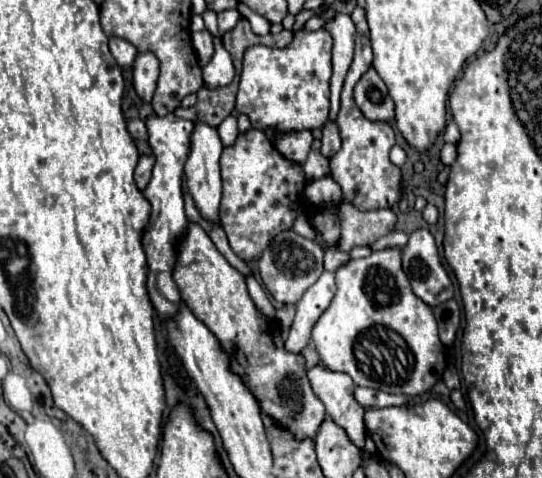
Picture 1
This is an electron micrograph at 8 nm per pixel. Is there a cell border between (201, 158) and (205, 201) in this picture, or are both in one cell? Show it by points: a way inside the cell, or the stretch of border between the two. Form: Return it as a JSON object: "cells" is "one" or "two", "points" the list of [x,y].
{"cells":"one","points":[[196,193]]}

